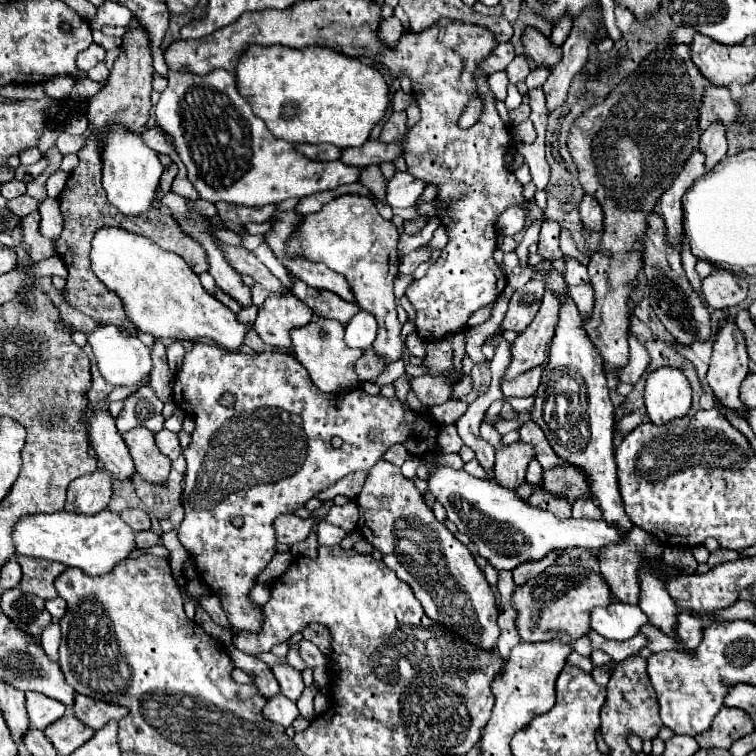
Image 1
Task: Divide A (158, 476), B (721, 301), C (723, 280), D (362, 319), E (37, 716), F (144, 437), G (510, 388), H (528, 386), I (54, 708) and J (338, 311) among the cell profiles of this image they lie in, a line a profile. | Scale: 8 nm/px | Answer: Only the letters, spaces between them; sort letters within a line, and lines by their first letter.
A F
B C
D
E I
G H
J

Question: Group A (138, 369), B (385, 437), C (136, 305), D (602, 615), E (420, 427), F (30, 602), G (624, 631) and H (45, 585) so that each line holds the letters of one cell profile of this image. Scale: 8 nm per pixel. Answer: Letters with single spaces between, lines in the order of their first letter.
A
B E
C
D G
F
H

